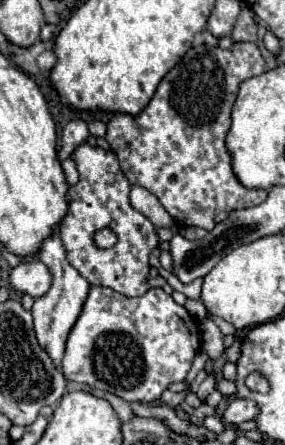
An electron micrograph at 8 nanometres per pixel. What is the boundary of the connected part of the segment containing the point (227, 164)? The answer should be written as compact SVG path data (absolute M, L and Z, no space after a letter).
M237 42L229 50L223 50L219 46L211 48L207 44L193 46L179 60L179 64L167 72L167 76L157 86L153 100L141 114L115 114L107 124L105 140L115 152L129 184L139 184L147 188L151 194L155 194L161 206L171 214L171 218L179 226L199 226L211 230L215 228L215 224L223 222L233 210L259 206L263 200L267 200L267 190L249 190L237 180L233 172L231 154L225 144L227 132L231 128L231 108L235 104L239 84L263 72L265 60L257 44Z

